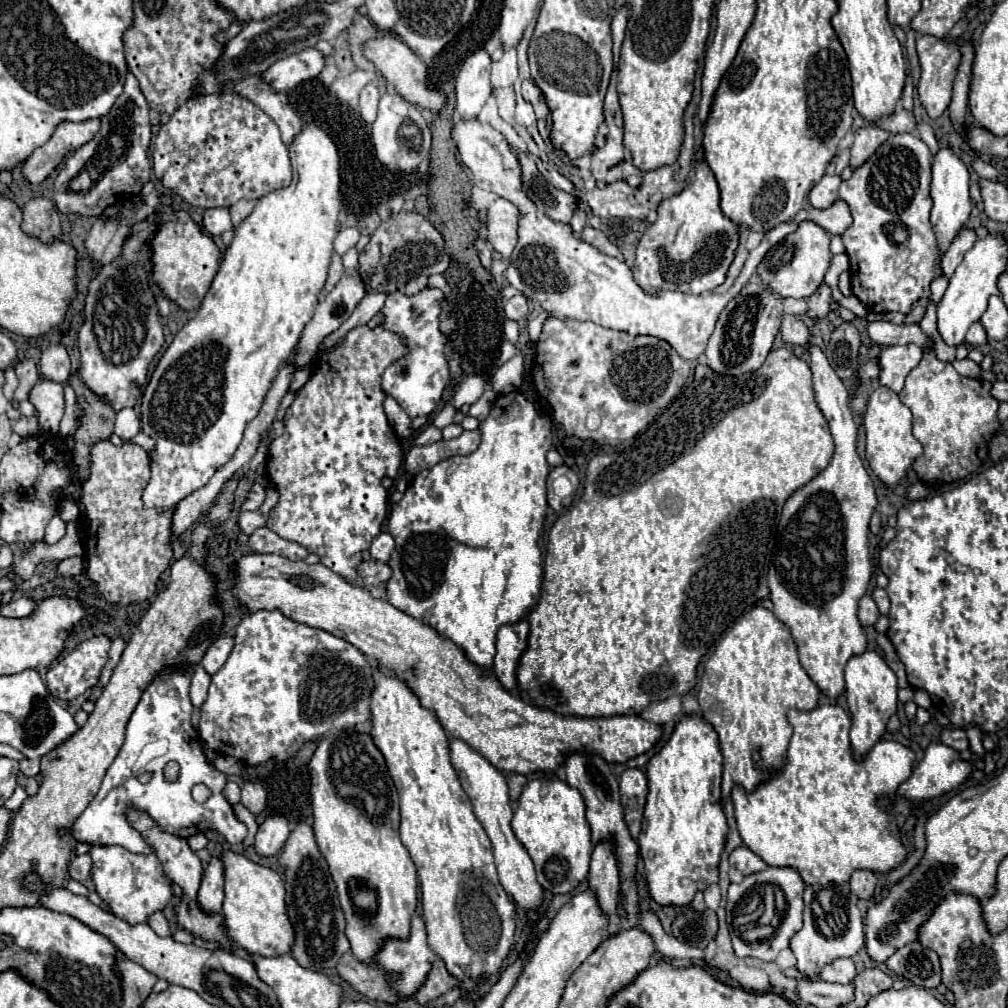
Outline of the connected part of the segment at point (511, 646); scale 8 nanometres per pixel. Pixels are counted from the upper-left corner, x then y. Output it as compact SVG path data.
M526 620L504 624L496 634L496 656L494 656L492 672L496 674L496 678L506 690L516 688L516 666L520 654L526 648L526 638L528 638Z

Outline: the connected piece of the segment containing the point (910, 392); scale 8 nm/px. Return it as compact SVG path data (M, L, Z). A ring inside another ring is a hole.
M932 350L924 352L920 364L908 374L906 386L898 396L900 396L902 404L906 404L912 410L914 438L924 448L924 454L912 464L912 470L918 474L918 478L926 486L934 488L938 484L952 484L952 482L964 480L968 474L972 474L974 470L978 470L982 464L986 464L990 460L988 444L990 444L992 436L998 434L998 430L1000 430L1000 420L998 420L1000 402L990 394L990 390L992 390L992 382L960 376L952 368L952 364L940 362Z

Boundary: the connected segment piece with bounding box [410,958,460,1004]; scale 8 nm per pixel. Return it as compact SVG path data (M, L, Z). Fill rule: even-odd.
M438 958L438 960L432 964L432 970L428 972L424 984L422 984L410 998L414 998L418 1004L428 1004L428 1002L432 1002L434 998L442 996L444 992L448 992L448 990L452 990L452 988L456 988L456 986L460 986L458 978L454 978L454 976L446 970L446 964Z

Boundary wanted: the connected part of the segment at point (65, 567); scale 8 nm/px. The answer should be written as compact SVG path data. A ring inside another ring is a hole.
M74 556L74 558L66 558L58 564L58 572L62 576L78 576L84 570L84 560L82 556Z

